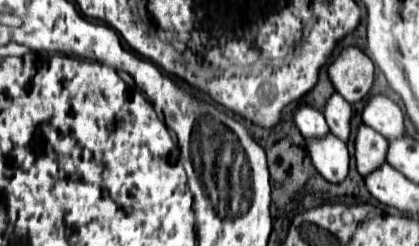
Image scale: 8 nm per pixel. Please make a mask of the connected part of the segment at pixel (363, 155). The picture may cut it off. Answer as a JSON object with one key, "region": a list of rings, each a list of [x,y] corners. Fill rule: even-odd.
{"region":[[[361,123],[355,135],[357,171],[365,177],[373,169],[377,169],[381,163],[385,163],[385,153],[387,153],[387,139]]]}

